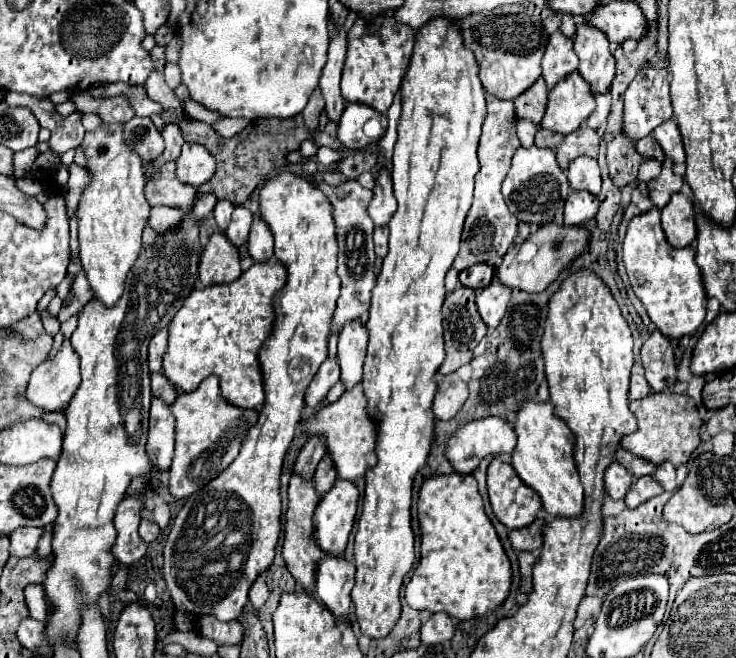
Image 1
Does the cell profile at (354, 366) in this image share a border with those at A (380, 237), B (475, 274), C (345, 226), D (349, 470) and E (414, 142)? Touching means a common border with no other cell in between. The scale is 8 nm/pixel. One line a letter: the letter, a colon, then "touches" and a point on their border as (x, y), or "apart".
A: apart
B: apart
C: touches (347, 321)
D: touches (353, 385)
E: touches (366, 351)

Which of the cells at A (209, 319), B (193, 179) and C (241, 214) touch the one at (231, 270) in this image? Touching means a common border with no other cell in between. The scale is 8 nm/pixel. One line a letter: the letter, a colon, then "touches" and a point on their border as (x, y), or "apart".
A: touches (226, 282)
B: apart
C: touches (230, 240)

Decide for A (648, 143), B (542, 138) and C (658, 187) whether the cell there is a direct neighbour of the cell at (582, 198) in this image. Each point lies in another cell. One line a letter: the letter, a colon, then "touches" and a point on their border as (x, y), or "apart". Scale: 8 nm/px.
A: apart
B: apart
C: apart

